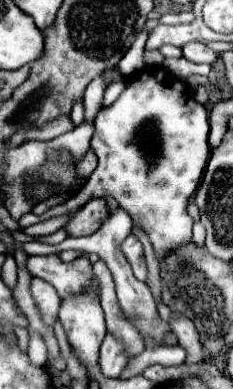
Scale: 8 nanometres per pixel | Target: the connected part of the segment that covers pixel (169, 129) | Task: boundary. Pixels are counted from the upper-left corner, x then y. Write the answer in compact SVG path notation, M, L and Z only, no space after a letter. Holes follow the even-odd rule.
M143 69L127 79L123 95L111 105L103 107L95 119L95 133L91 137L91 147L97 153L97 169L91 173L81 191L63 205L47 209L43 215L29 212L18 224L21 229L33 224L67 215L77 211L93 197L113 197L141 227L157 253L157 257L167 255L175 247L191 239L193 219L187 213L187 201L199 187L203 169L209 157L209 113L191 95L191 89L177 77L159 79L151 69ZM151 123L155 133L159 133L159 151L143 151L137 143L137 131Z

